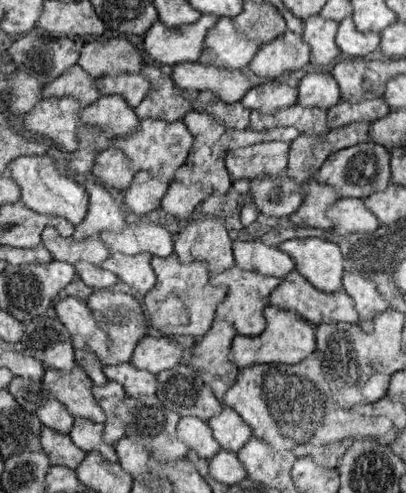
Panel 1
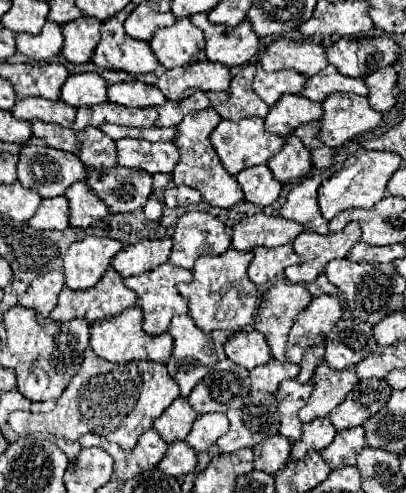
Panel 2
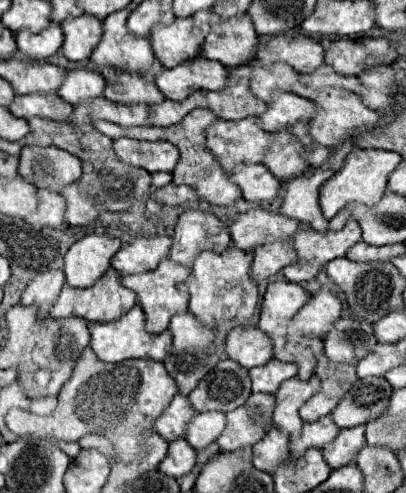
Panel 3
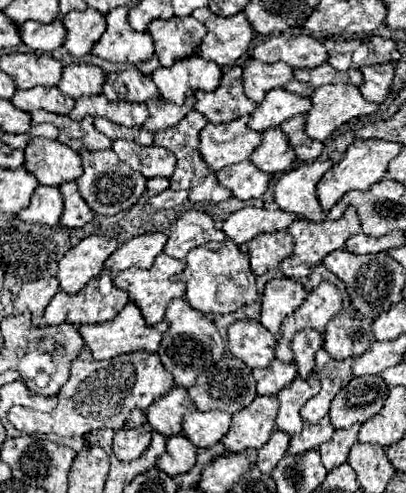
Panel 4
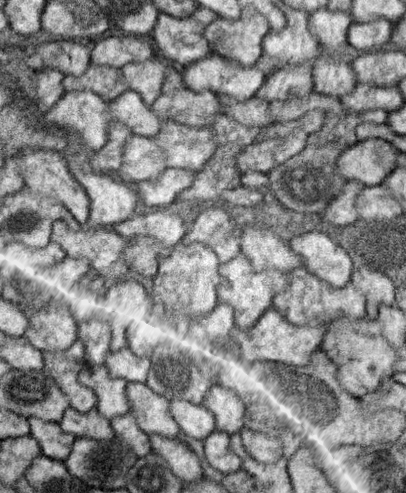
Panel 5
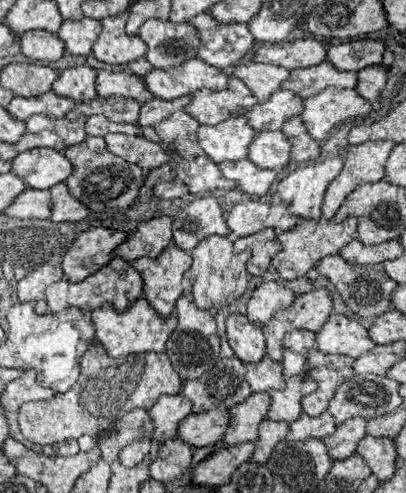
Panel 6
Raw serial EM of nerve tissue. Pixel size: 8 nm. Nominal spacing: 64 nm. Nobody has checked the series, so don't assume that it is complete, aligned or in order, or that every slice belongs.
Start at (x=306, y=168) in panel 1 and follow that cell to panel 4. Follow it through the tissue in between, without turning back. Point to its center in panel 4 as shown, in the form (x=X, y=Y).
(x=76, y=136)

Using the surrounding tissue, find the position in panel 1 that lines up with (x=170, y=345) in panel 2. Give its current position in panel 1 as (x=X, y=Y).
(x=234, y=346)

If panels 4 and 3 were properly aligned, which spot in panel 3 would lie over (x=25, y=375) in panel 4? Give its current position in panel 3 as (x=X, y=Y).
(x=27, y=371)

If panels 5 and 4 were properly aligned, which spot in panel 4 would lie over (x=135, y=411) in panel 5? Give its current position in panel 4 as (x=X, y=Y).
(x=269, y=424)

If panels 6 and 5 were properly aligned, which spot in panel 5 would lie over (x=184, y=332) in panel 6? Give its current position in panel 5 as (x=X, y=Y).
(x=223, y=337)

